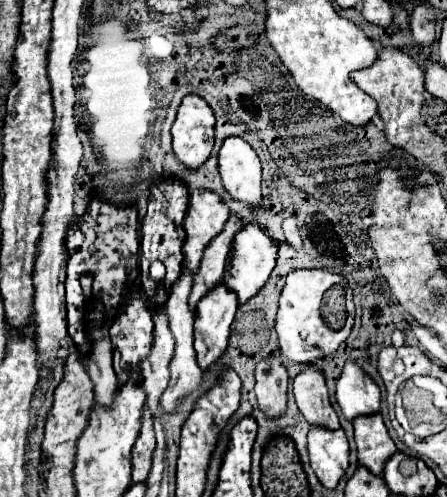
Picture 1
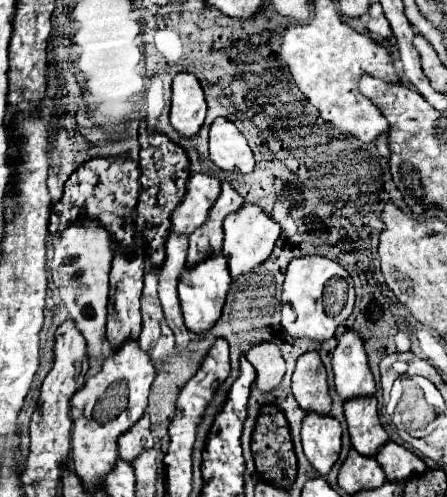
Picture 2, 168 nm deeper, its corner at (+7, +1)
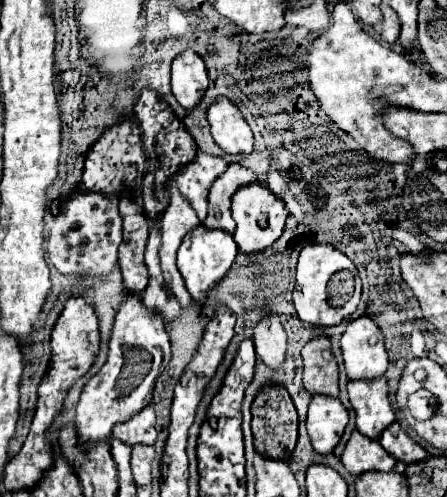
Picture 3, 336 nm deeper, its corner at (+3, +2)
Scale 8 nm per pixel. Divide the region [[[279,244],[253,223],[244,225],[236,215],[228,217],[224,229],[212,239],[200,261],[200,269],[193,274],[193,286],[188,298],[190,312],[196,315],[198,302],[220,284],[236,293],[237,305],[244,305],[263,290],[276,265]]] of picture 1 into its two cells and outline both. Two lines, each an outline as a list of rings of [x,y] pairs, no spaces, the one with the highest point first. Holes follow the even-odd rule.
[[[236,215],[228,217],[224,229],[212,239],[200,261],[200,269],[193,274],[193,286],[188,298],[190,312],[196,315],[198,302],[204,298],[213,288],[217,288],[223,282],[223,274],[230,255],[236,233],[245,225]]]
[[[249,223],[236,233],[230,255],[227,256],[222,285],[236,293],[237,305],[248,303],[263,290],[276,265],[278,247],[279,244],[256,224]]]

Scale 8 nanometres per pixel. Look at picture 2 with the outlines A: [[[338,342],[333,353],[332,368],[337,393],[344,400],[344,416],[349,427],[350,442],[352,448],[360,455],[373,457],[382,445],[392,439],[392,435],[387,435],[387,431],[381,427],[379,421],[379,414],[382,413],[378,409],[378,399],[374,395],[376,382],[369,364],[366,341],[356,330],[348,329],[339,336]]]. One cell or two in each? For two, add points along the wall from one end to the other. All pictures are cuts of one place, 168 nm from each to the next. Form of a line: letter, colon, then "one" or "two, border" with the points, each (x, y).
A: two, border (373, 394), (353, 396), (344, 400)

